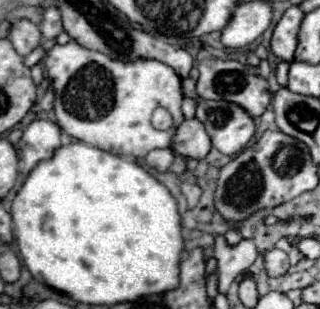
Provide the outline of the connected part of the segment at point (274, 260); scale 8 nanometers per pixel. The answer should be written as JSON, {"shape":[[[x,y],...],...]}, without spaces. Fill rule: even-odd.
{"shape":[[[268,249],[262,253],[264,257],[264,267],[266,267],[266,273],[270,277],[280,277],[282,273],[288,271],[288,255],[280,249]]]}

